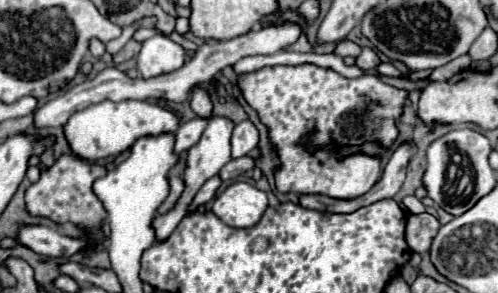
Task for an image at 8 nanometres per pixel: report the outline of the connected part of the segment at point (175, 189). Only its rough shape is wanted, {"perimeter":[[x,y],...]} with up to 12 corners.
{"perimeter":[[170,176],[170,194],[158,208],[166,214],[184,190],[184,182],[178,176]]}

